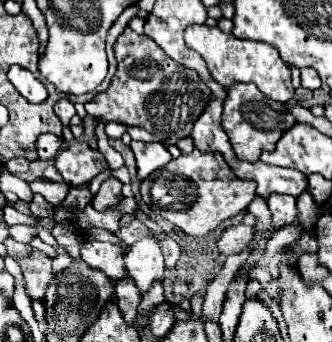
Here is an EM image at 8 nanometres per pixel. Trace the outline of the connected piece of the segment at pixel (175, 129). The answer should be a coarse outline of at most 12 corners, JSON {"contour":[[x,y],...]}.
{"contour":[[129,27],[91,117],[189,137],[209,101],[197,73]]}

